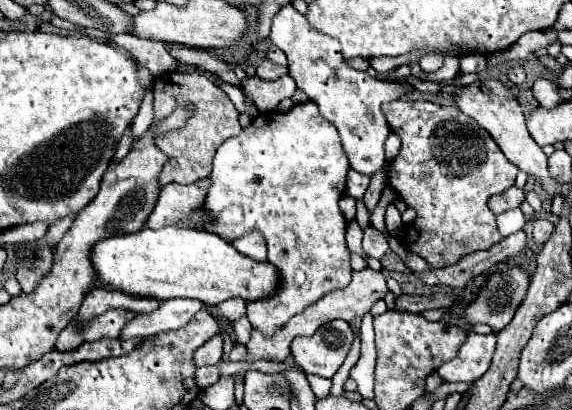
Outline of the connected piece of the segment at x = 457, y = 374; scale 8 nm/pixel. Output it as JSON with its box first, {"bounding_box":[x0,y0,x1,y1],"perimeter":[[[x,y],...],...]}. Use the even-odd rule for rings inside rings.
{"bounding_box":[436,332,496,384],"perimeter":[[[470,332],[458,356],[440,364],[436,374],[446,382],[470,384],[478,380],[490,368],[494,346],[496,346],[496,334],[480,336],[480,334]]]}

